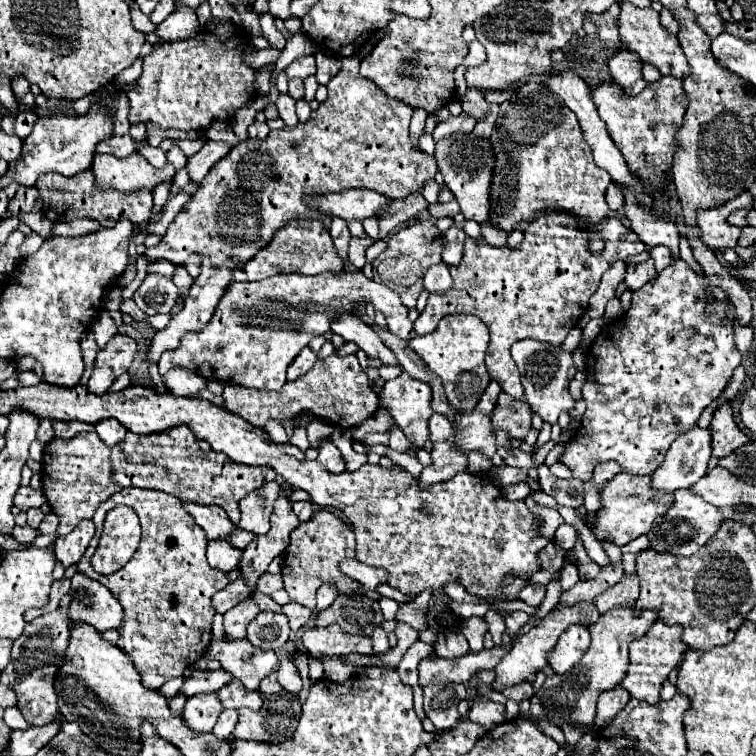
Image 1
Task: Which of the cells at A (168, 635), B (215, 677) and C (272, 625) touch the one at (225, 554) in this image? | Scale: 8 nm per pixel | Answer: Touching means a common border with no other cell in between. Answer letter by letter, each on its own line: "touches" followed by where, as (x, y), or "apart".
A: touches (209, 563)
B: apart
C: apart

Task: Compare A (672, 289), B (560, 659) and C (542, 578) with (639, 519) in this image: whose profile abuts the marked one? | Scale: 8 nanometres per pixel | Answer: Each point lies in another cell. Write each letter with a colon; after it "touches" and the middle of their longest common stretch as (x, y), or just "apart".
A: touches (636, 474)
B: apart
C: apart

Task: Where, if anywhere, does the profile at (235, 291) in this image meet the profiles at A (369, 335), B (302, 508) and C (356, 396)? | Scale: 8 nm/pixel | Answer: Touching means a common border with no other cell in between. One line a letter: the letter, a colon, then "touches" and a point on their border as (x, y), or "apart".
A: touches (338, 318)
B: apart
C: touches (257, 388)

